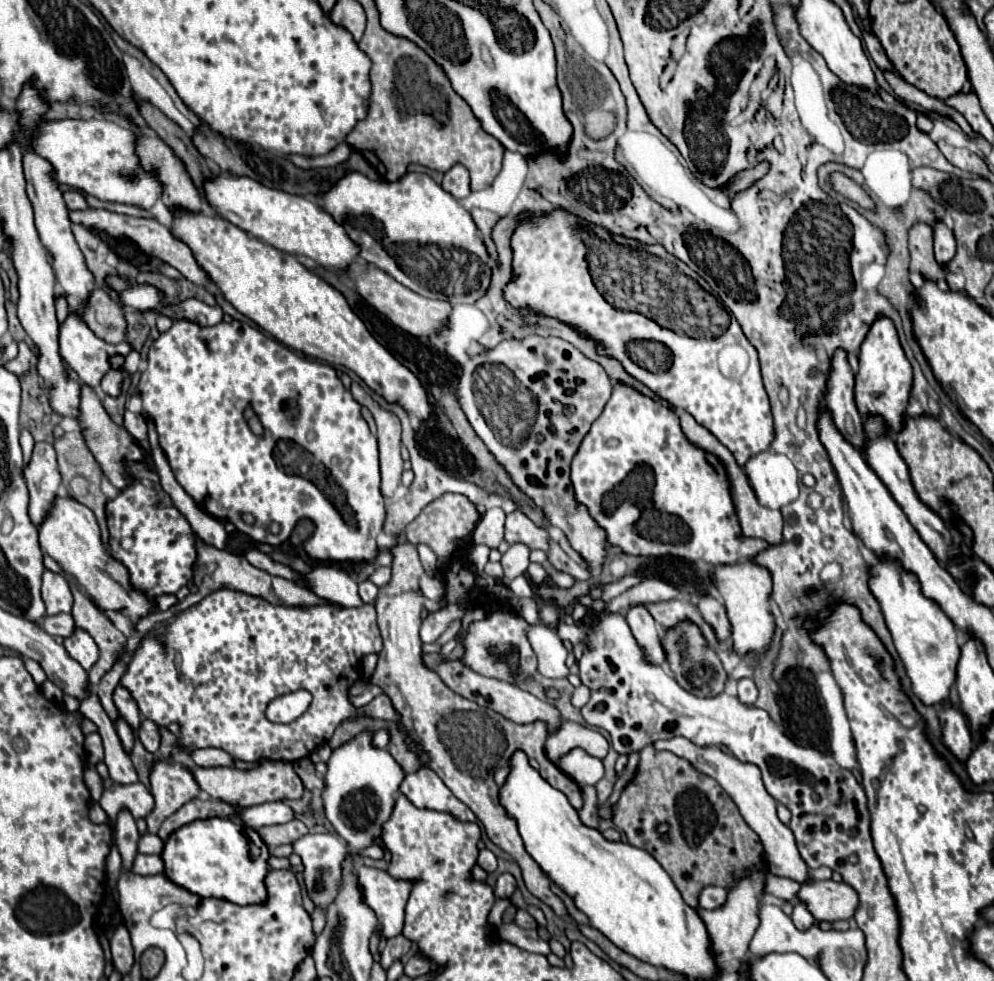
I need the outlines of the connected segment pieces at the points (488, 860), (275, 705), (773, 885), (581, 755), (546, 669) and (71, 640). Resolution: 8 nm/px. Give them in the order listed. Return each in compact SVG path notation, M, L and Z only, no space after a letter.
M482 849L478 855L478 865L488 873L496 871L496 855L490 849Z
M298 689L272 699L266 709L266 715L274 723L290 723L308 709L310 701L312 701L312 695L306 689Z
M768 875L766 883L764 883L764 893L770 893L770 895L786 899L786 901L796 899L796 889L800 889L800 885L796 881L776 877L776 875Z
M572 749L568 755L560 759L558 767L568 777L572 777L580 787L596 785L602 779L602 761L596 757L590 757L582 749Z
M528 625L526 637L536 653L538 659L538 671L546 677L566 677L568 667L566 667L566 647L558 633L546 625Z
M76 627L74 633L64 639L62 645L66 647L68 655L72 659L76 659L86 671L98 661L98 645L96 645L96 641L88 635L88 631L84 631L80 627Z

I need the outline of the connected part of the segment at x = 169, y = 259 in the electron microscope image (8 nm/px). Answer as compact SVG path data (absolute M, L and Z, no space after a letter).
M86 209L86 211L72 211L70 213L70 221L72 223L80 223L84 227L96 227L100 231L106 231L110 237L128 237L132 239L134 243L140 245L140 249L144 253L150 253L150 255L156 255L160 257L164 263L176 267L182 277L186 277L188 281L192 281L194 285L202 285L206 287L210 281L208 273L196 263L194 259L194 253L192 249L180 241L178 237L174 237L174 233L170 231L170 227L164 227L160 225L156 219L136 219L136 217L128 217L128 215L118 215L118 213L110 213L110 211L104 211L104 209Z

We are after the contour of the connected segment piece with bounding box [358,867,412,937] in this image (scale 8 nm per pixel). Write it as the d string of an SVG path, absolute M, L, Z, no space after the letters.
M360 867L360 885L364 889L366 903L376 911L384 937L396 937L404 927L404 907L412 883L396 881L386 871Z

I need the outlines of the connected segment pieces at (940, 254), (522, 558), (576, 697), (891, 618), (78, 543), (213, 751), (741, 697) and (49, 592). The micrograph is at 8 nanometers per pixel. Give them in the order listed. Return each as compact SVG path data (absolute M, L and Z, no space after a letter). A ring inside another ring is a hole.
M936 221L932 225L932 231L934 231L934 255L936 255L936 261L946 265L954 257L954 251L956 251L954 233L942 221Z
M512 545L508 547L508 551L502 555L500 563L502 563L502 569L504 569L504 577L508 581L520 577L526 573L530 561L528 561L528 553L530 549L526 545Z
M580 685L572 695L572 705L574 707L584 707L588 703L588 699L590 699L590 689L586 685Z
M878 559L876 565L870 567L870 589L880 601L886 625L894 639L894 647L904 663L906 675L910 677L912 693L928 707L942 705L950 697L950 689L956 681L956 663L960 659L956 627L934 601L928 601L920 593L916 577L912 577L912 573L904 573L904 569L900 569L900 565L894 561ZM930 647L936 651L932 653Z
M56 499L56 505L52 507L52 513L48 513L44 525L38 527L40 535L40 547L44 553L48 553L66 575L72 575L86 595L98 605L100 611L114 611L130 619L132 625L138 623L138 619L150 615L156 611L156 601L146 595L142 589L136 589L130 583L128 569L116 561L102 545L100 527L96 523L94 513L80 505L74 499Z
M206 747L206 749L194 749L188 755L198 767L226 767L232 765L232 757L224 753L222 749L216 747Z
M742 679L738 681L738 701L744 705L754 705L756 697L758 697L758 689L756 683L752 679Z
M44 569L44 573L42 573L42 601L46 603L46 615L70 613L72 593L70 593L68 581L62 573Z

